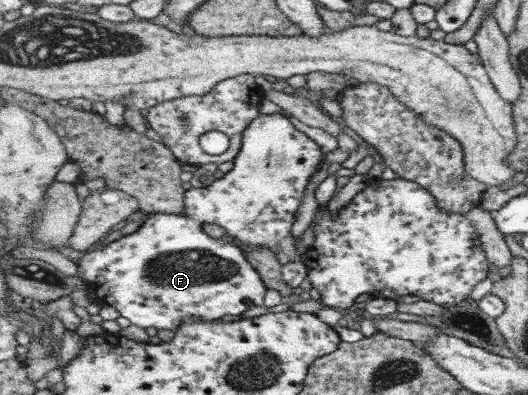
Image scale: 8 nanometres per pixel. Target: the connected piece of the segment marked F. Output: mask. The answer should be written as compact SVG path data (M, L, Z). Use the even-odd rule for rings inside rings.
M282 113L260 115L243 133L243 147L233 161L233 168L207 188L191 188L186 193L184 213L149 214L135 231L108 245L81 254L77 260L77 274L87 285L87 292L94 294L101 303L113 306L123 318L134 326L154 327L176 331L193 319L221 320L226 315L241 316L252 305L265 305L268 287L263 277L248 259L245 247L226 239L213 238L202 229L203 223L215 223L226 228L238 241L256 246L268 246L274 253L286 253L291 261L306 261L306 255L296 253L292 240L292 223L302 205L304 191L310 177L320 165L323 150L296 129Z

